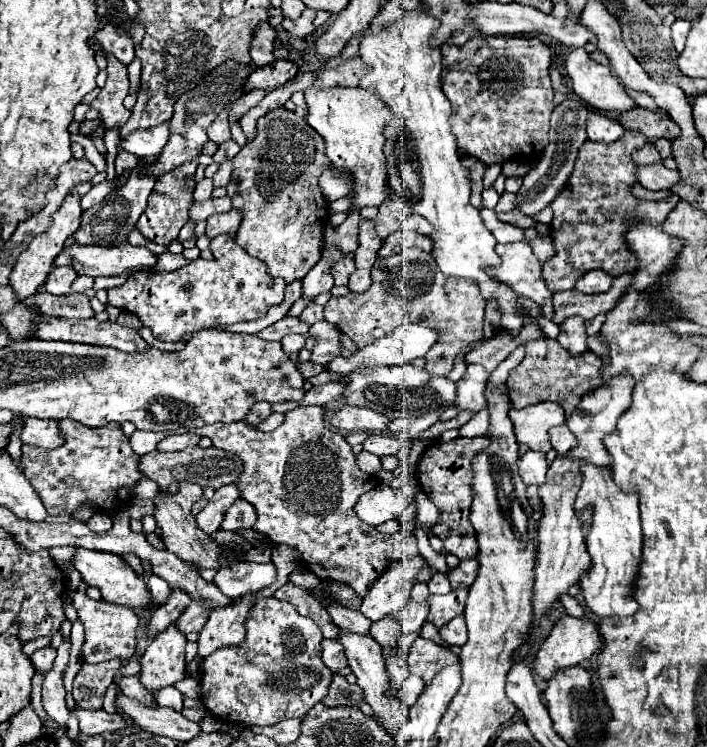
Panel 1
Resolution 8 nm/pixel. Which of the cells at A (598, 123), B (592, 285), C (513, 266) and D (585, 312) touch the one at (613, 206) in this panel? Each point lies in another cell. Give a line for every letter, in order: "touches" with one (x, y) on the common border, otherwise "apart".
A: touches (606, 142)
B: touches (594, 269)
C: touches (545, 281)
D: touches (564, 290)

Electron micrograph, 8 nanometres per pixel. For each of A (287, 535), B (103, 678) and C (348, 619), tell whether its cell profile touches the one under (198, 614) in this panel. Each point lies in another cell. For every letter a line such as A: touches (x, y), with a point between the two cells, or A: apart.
A: apart
B: apart
C: apart

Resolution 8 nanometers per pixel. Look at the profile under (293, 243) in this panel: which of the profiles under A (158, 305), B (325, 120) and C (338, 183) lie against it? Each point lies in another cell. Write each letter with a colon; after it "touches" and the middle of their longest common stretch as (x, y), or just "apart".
A: touches (259, 259)
B: touches (321, 138)
C: touches (320, 186)

